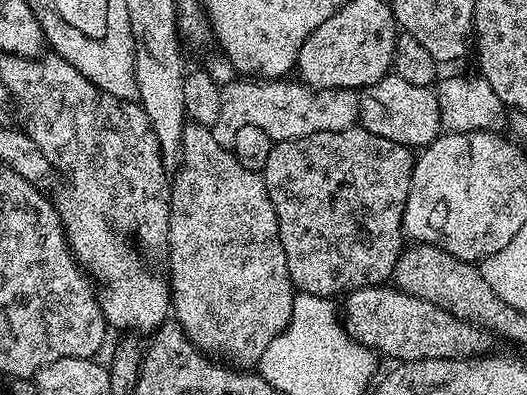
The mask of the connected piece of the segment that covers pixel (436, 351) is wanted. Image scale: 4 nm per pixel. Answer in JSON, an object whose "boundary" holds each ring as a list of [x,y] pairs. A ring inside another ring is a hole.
{"boundary":[[[388,284],[363,286],[347,295],[343,302],[342,321],[349,338],[375,350],[377,355],[394,358],[397,363],[479,358],[493,349],[494,335],[488,330],[438,308],[438,304],[430,304],[430,300],[419,299]]]}

